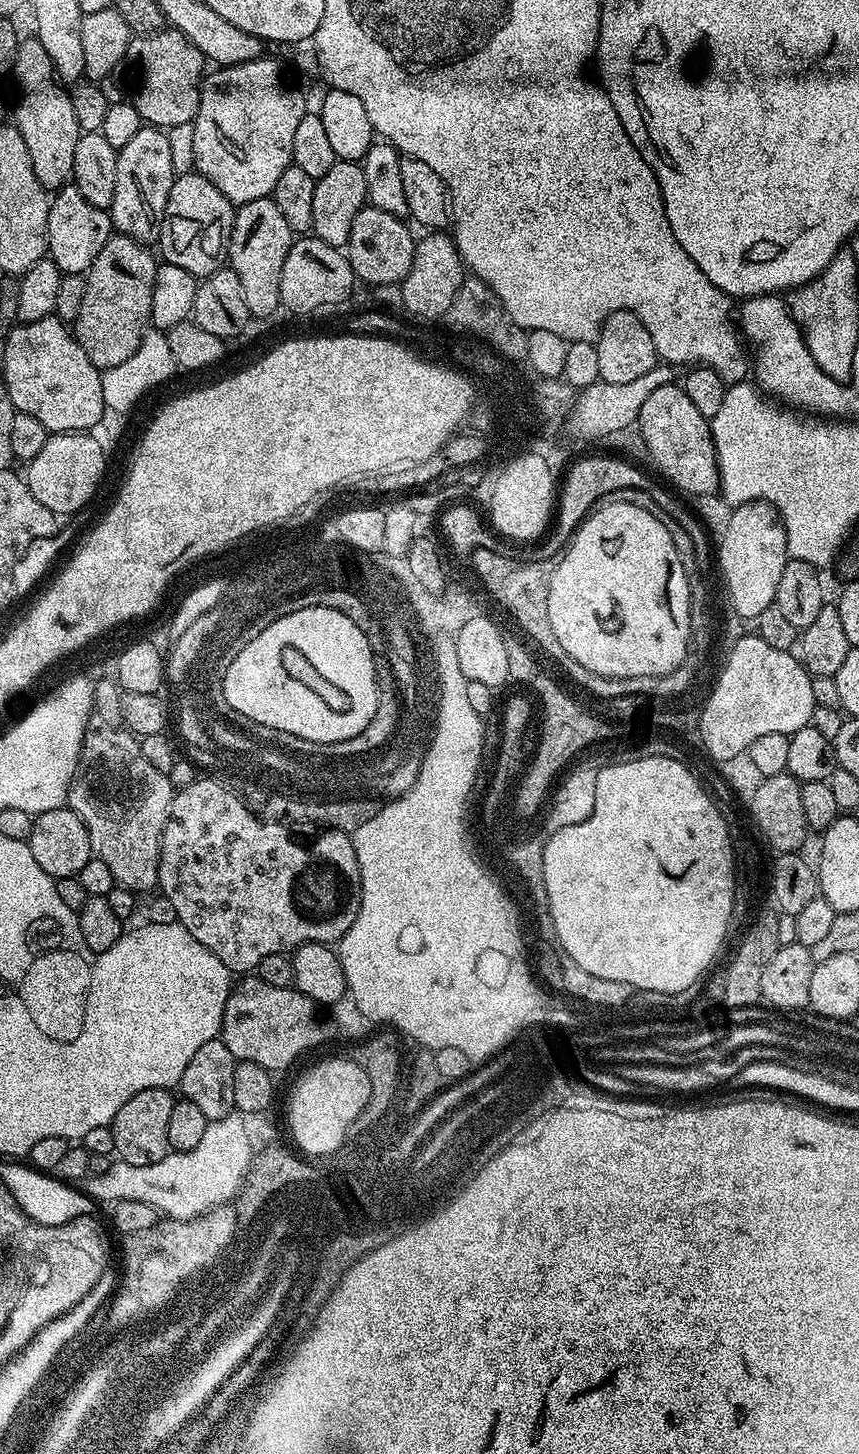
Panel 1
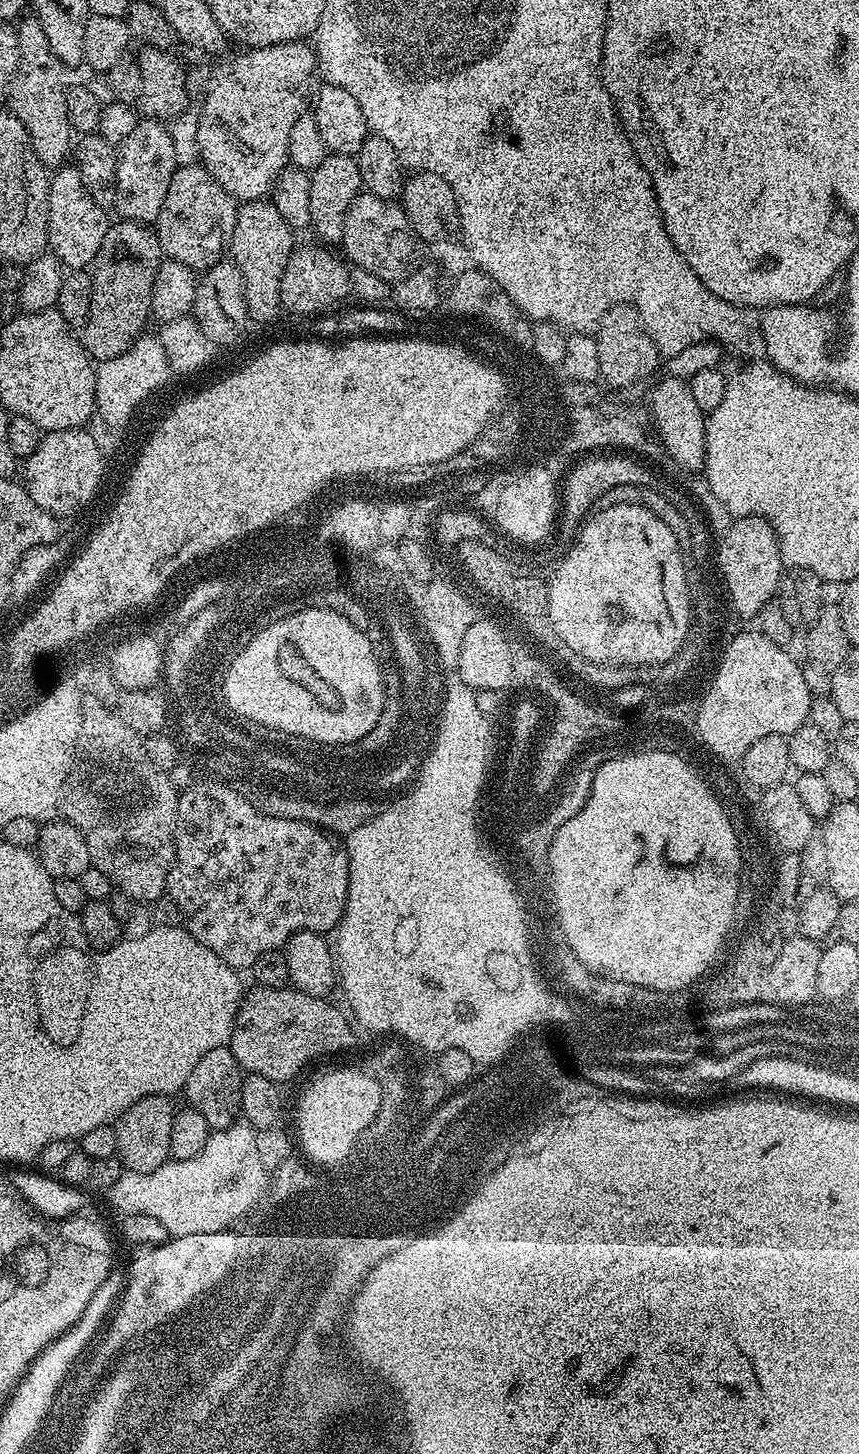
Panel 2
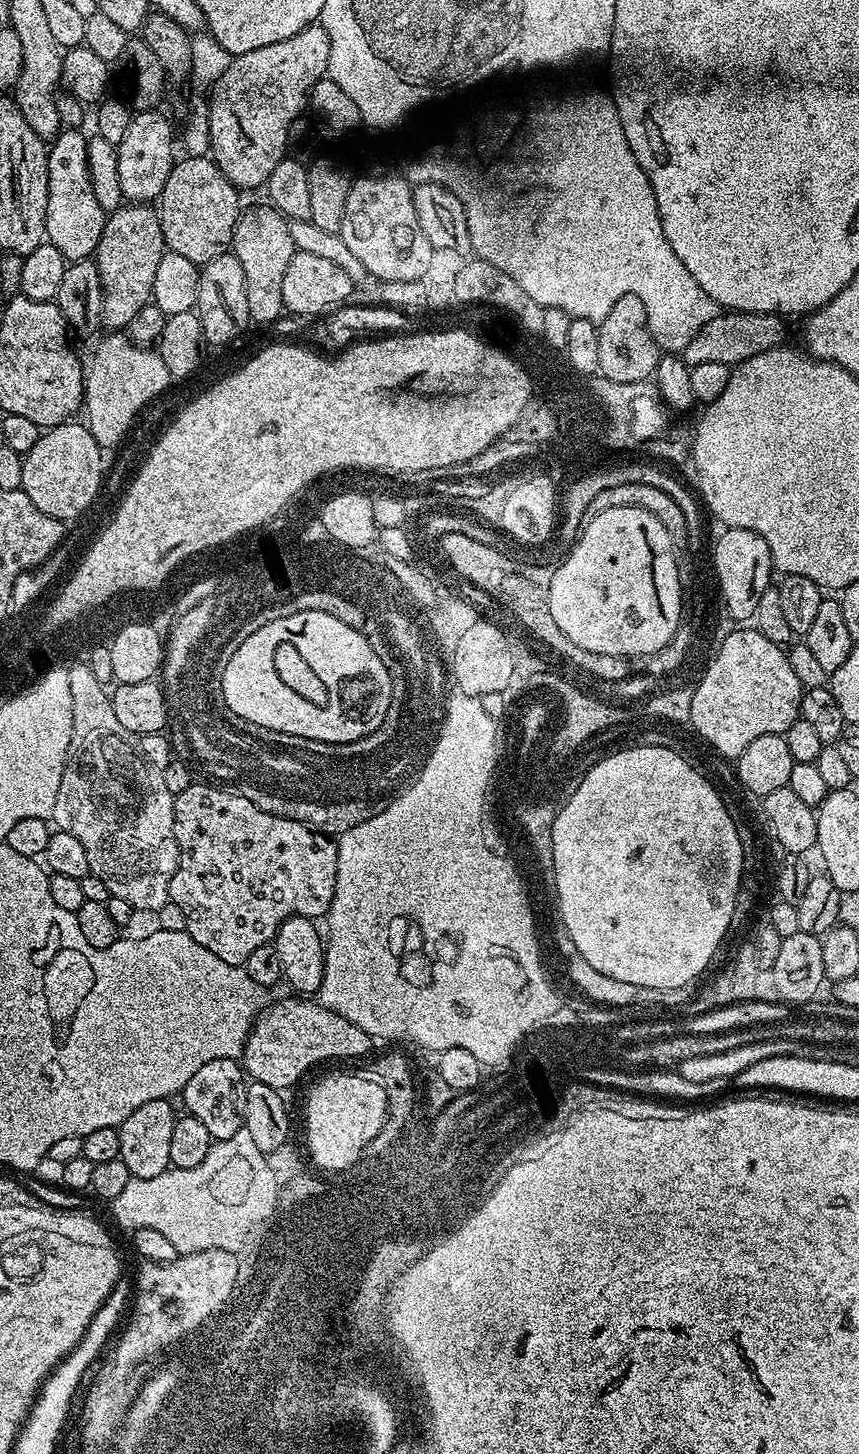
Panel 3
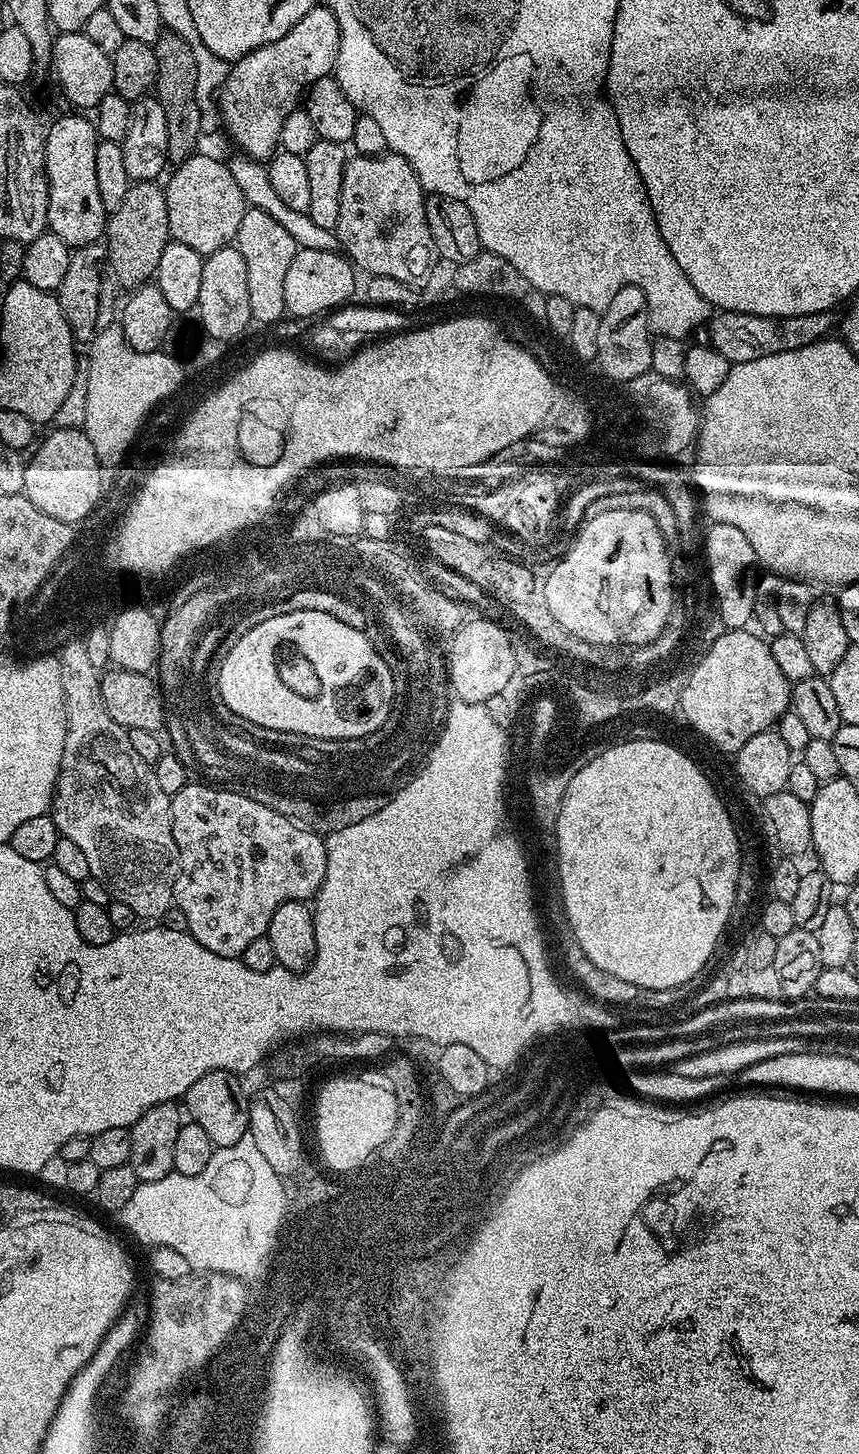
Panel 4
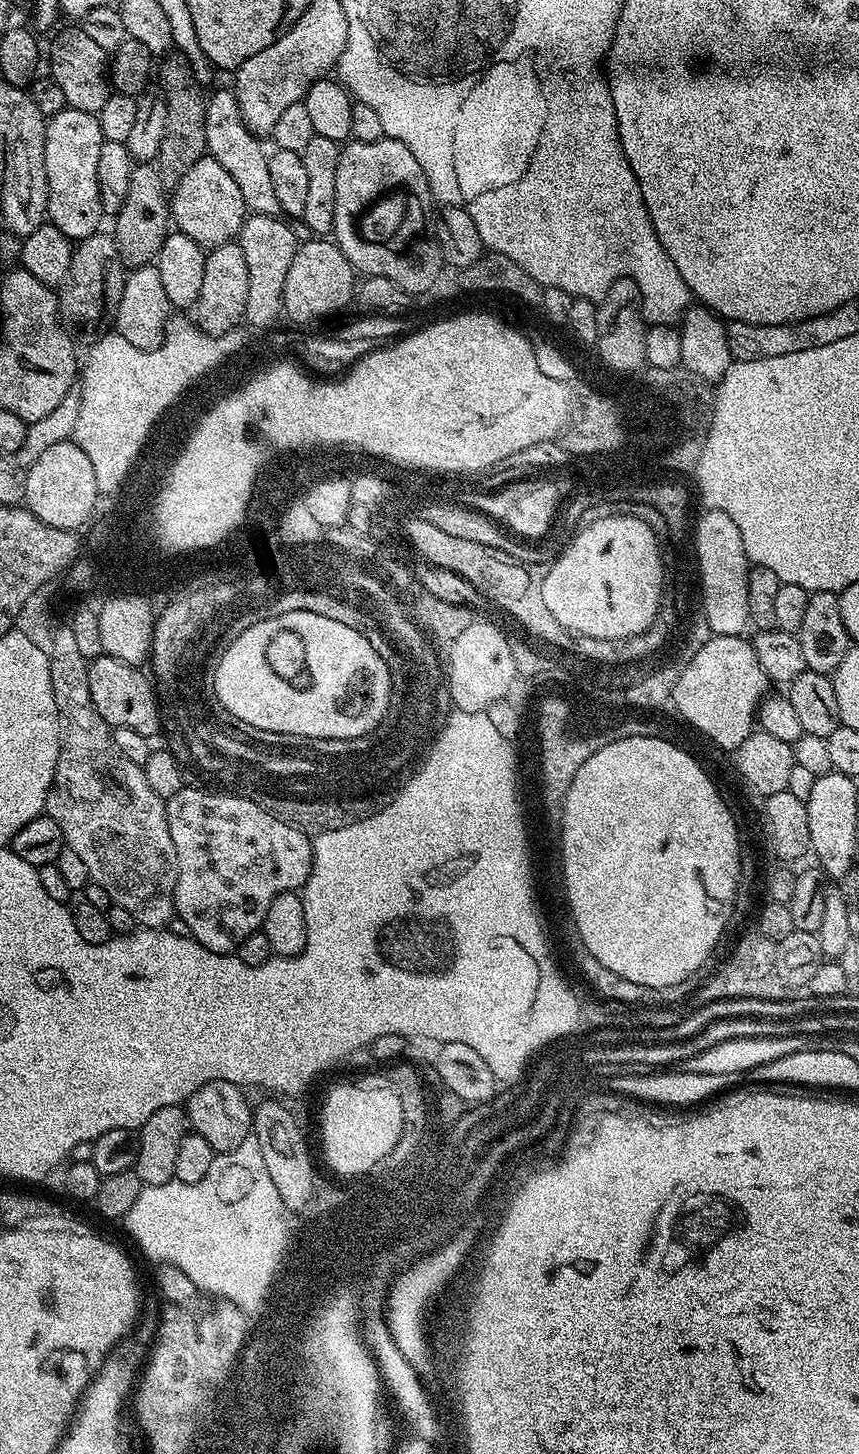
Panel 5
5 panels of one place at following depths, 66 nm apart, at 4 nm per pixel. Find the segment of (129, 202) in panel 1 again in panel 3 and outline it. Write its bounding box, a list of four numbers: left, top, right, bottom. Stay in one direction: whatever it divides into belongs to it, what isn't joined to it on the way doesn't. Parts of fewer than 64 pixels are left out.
[116,110,178,202]

